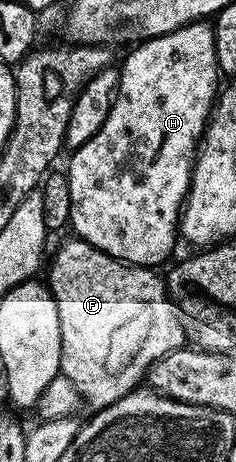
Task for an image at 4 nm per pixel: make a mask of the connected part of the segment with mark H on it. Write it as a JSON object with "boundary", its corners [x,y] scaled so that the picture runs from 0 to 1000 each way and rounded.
{"boundary":[[[826,48],[784,52],[763,65],[716,69],[691,78],[644,78],[606,84],[597,93],[534,121],[534,132],[508,139],[500,169],[504,201],[483,210],[483,227],[466,232],[458,255],[441,273],[386,303],[356,307],[356,316],[309,323],[297,346],[297,485],[318,494],[326,517],[369,519],[394,537],[458,550],[475,558],[513,563],[521,571],[559,571],[589,580],[636,580],[686,571],[720,554],[737,526],[763,519],[763,478],[771,455],[788,439],[788,422],[805,416],[805,387],[822,374],[822,344],[839,338],[839,323],[856,297],[873,292],[873,271],[907,238],[915,210],[932,197],[932,149],[915,126],[915,91],[907,65],[886,50]]]}

